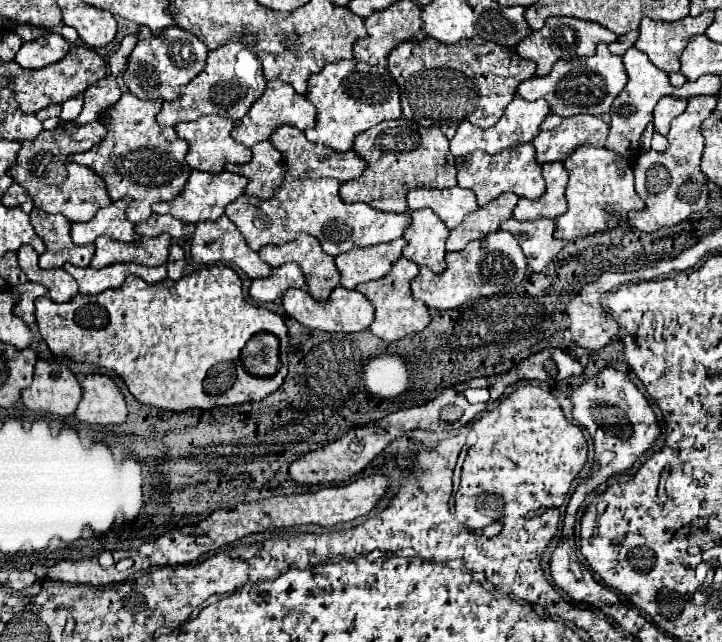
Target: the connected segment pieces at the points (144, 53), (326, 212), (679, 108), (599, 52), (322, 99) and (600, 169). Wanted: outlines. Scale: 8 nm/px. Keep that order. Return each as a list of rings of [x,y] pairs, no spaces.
[[[146,26],[138,30],[138,44],[134,46],[124,74],[126,88],[142,100],[174,100],[180,96],[180,86],[198,76],[206,64],[208,48],[190,32],[170,26],[160,36],[154,36]]]
[[[320,178],[314,182],[284,182],[270,200],[252,196],[240,196],[226,206],[226,216],[236,224],[246,244],[258,252],[266,244],[284,244],[296,240],[302,232],[320,240],[322,250],[330,256],[338,256],[354,246],[372,246],[390,242],[402,236],[410,222],[410,212],[394,214],[374,210],[368,204],[346,204],[338,198],[340,182]]]
[[[666,96],[666,98],[660,98],[660,102],[656,104],[656,110],[654,110],[654,128],[656,132],[662,132],[662,134],[668,134],[668,128],[670,128],[670,122],[680,116],[688,106],[688,98],[678,98],[678,96]]]
[[[604,42],[596,46],[596,54],[590,58],[572,58],[562,60],[554,64],[554,70],[544,76],[532,76],[524,80],[516,88],[516,96],[524,100],[540,100],[544,98],[550,106],[552,114],[558,114],[560,118],[570,118],[574,114],[604,114],[610,110],[616,94],[626,86],[626,70],[622,66],[622,58],[614,56]]]
[[[356,58],[326,64],[322,72],[312,74],[306,98],[316,106],[316,126],[304,132],[306,138],[338,152],[352,150],[352,140],[360,130],[368,130],[382,120],[402,116],[400,90],[394,78],[390,78],[386,66],[370,66],[366,62],[358,62]]]
[[[582,146],[564,162],[570,180],[566,188],[568,212],[556,218],[556,238],[572,240],[578,236],[596,234],[614,228],[620,220],[628,216],[630,210],[642,210],[642,200],[634,190],[634,174],[630,164],[610,150]]]

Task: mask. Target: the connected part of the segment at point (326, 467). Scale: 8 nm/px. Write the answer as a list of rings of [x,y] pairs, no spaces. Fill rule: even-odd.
[[[384,428],[384,432],[376,432],[376,434],[366,436],[366,438],[364,438],[364,450],[362,450],[362,452],[352,452],[352,450],[348,448],[348,444],[354,442],[354,440],[356,440],[356,434],[354,434],[354,430],[352,430],[352,432],[348,432],[344,438],[336,440],[336,442],[332,442],[332,444],[328,444],[328,446],[322,446],[322,448],[314,450],[314,452],[304,454],[302,458],[298,458],[298,460],[292,462],[292,466],[290,466],[290,478],[292,478],[294,482],[298,482],[298,484],[320,484],[320,486],[332,484],[332,482],[344,482],[344,480],[348,480],[350,476],[354,476],[356,472],[364,470],[364,468],[368,466],[368,462],[370,462],[376,454],[380,454],[380,452],[386,448],[386,444],[388,444],[388,442],[386,442],[386,428]]]

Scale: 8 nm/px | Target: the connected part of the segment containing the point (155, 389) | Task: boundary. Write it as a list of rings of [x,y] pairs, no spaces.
[[[210,266],[210,268],[202,268],[198,272],[192,272],[192,274],[186,274],[182,276],[180,280],[170,280],[170,278],[164,278],[162,282],[158,284],[148,284],[144,282],[142,278],[138,276],[130,276],[126,278],[126,282],[120,286],[120,288],[114,288],[114,290],[104,290],[102,294],[98,296],[86,296],[86,294],[76,294],[72,300],[68,302],[52,302],[48,296],[44,298],[36,298],[36,324],[38,324],[38,332],[40,336],[44,338],[44,342],[48,344],[50,352],[56,356],[56,358],[70,358],[74,362],[88,362],[88,364],[96,364],[100,368],[108,368],[112,372],[116,372],[124,384],[128,386],[130,394],[142,402],[142,404],[148,404],[148,406],[156,406],[156,408],[162,408],[162,410],[172,410],[172,412],[186,412],[186,410],[192,410],[192,408],[200,408],[200,410],[210,410],[210,408],[216,408],[216,406],[234,406],[234,404],[244,404],[244,402],[254,402],[254,400],[262,400],[266,394],[274,392],[280,388],[280,384],[284,382],[284,376],[286,376],[286,358],[282,354],[282,368],[274,374],[274,376],[252,376],[244,370],[244,366],[240,364],[240,350],[244,348],[244,344],[256,334],[256,332],[270,332],[274,334],[280,344],[282,344],[282,352],[288,344],[288,330],[284,326],[284,320],[280,316],[276,316],[274,312],[266,310],[266,308],[256,308],[252,304],[248,304],[242,296],[242,282],[238,278],[238,274],[228,268],[228,266]]]

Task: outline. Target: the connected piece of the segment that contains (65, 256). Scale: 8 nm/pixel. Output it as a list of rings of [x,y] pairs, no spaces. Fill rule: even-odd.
[[[34,208],[30,222],[46,244],[46,252],[40,256],[42,268],[60,268],[64,262],[72,262],[74,266],[90,264],[94,246],[78,246],[70,242],[70,220],[62,218],[60,214],[44,214],[42,210]]]

